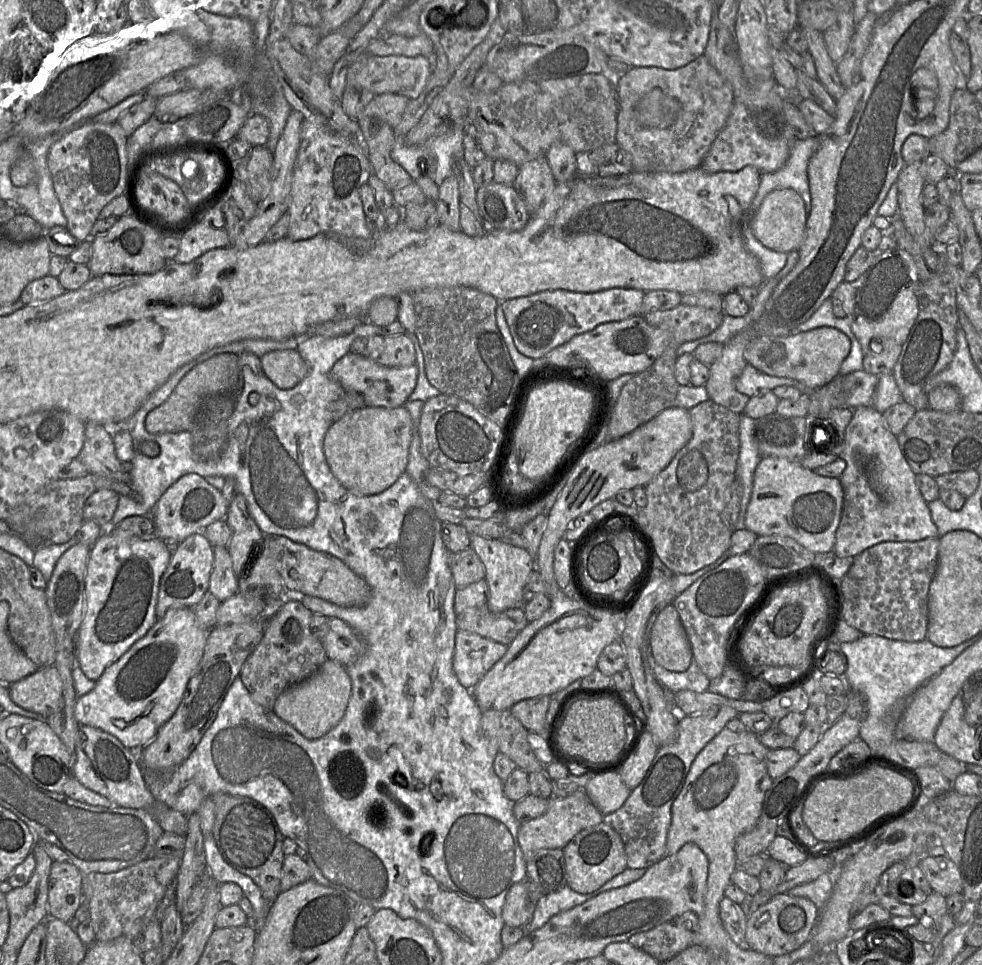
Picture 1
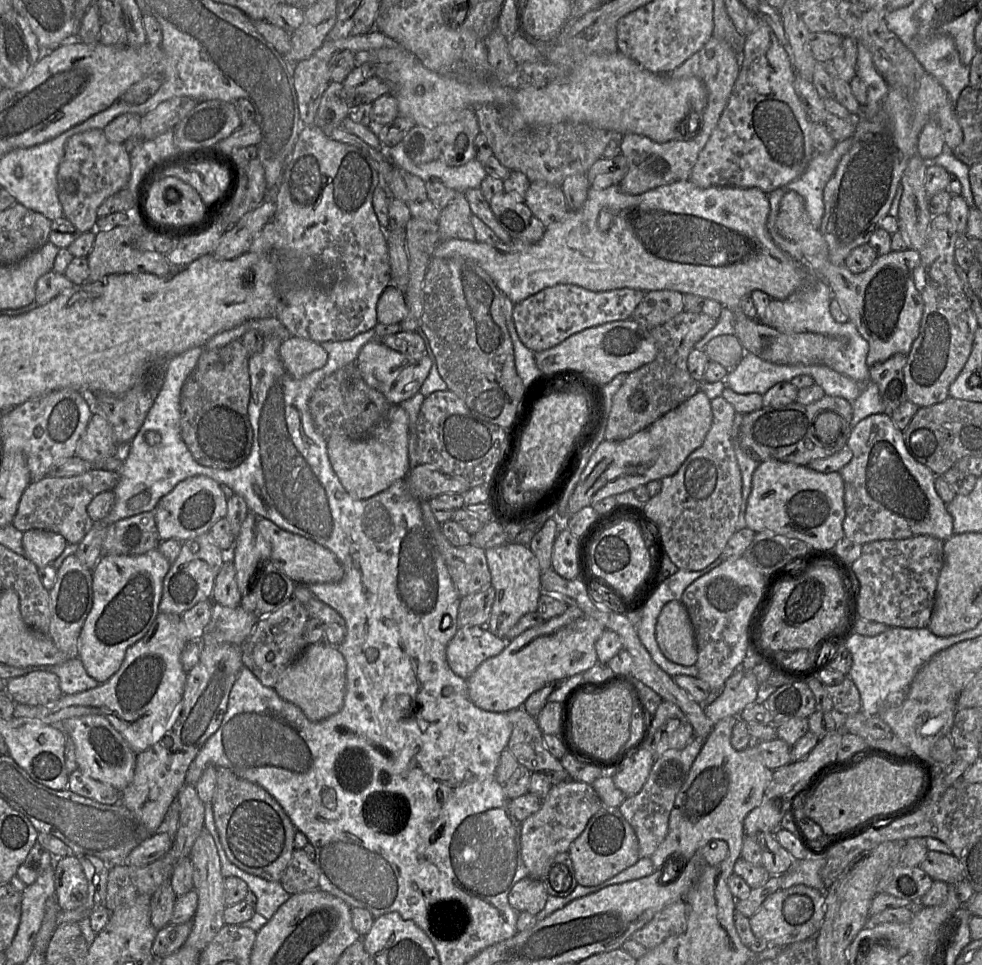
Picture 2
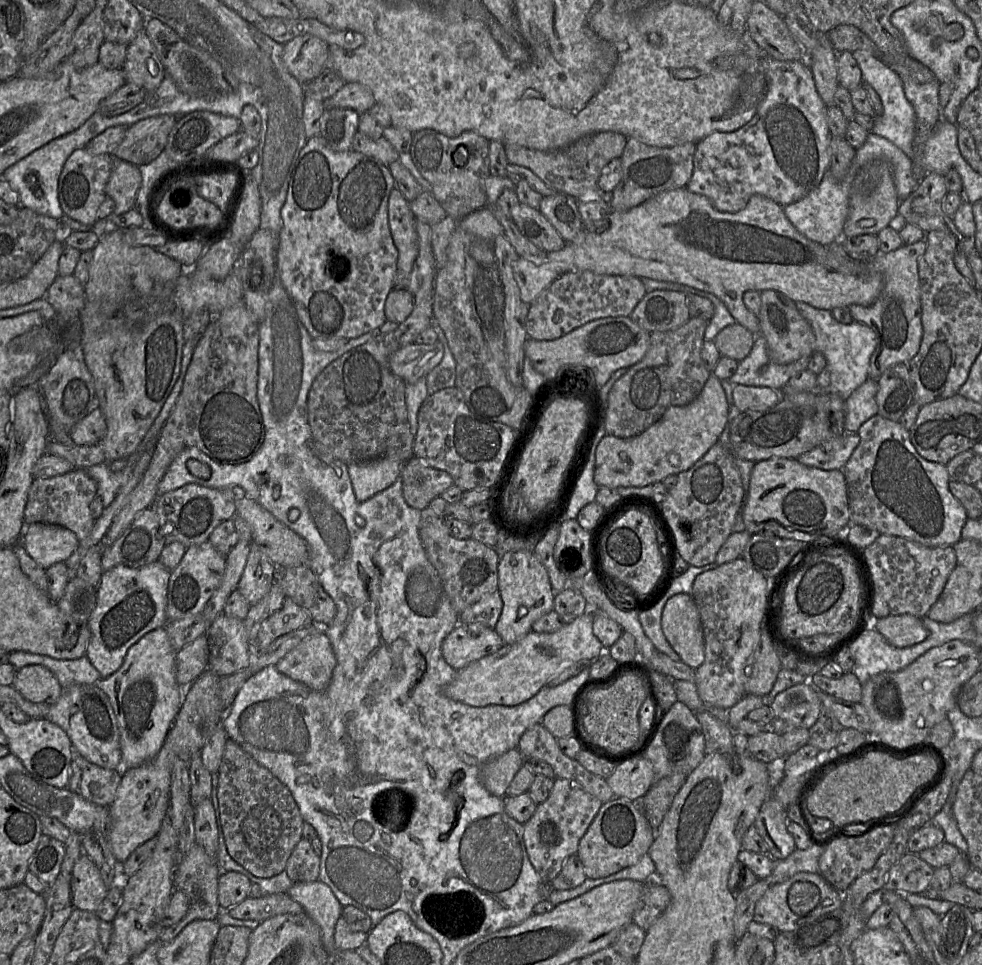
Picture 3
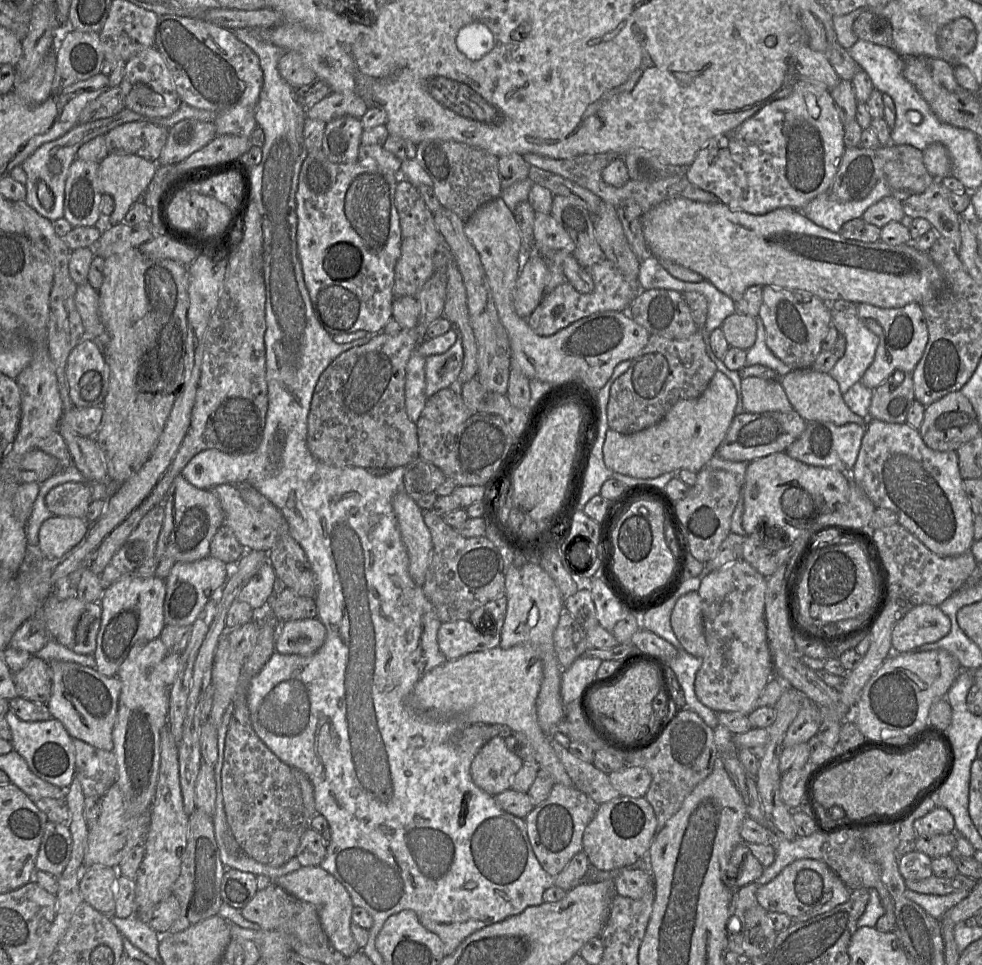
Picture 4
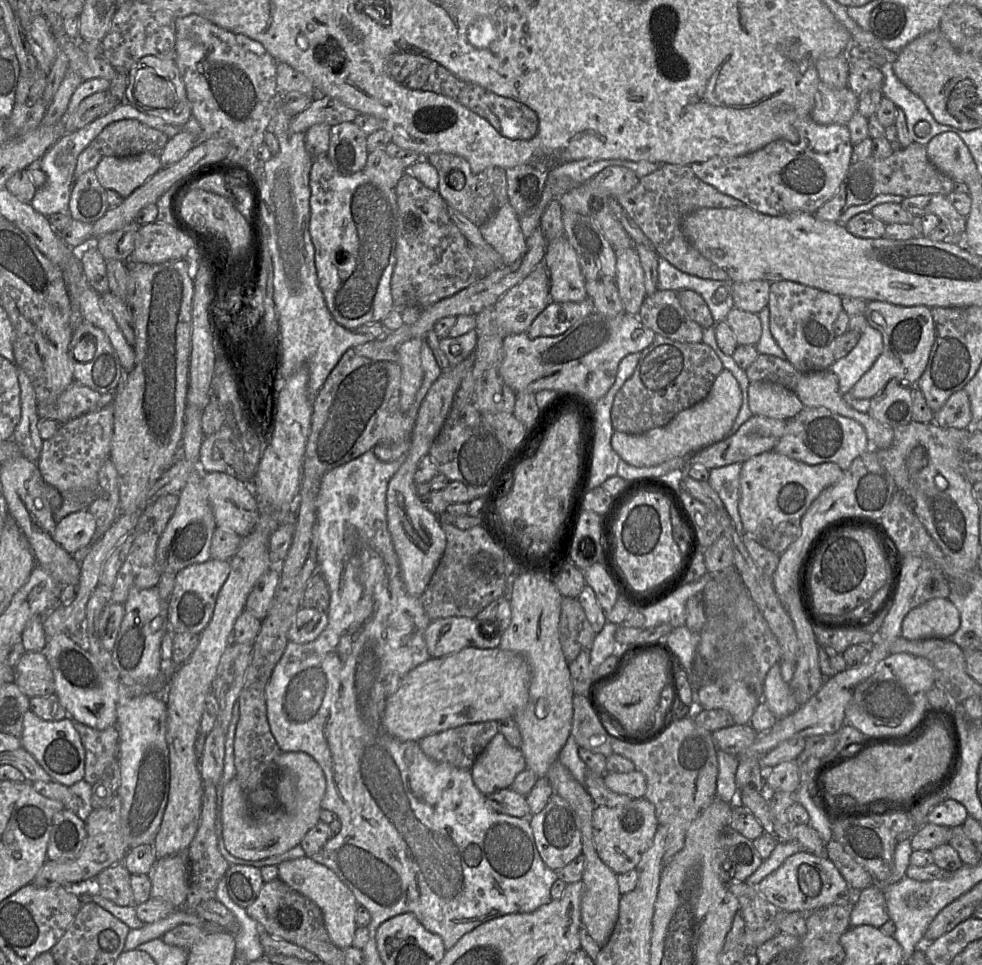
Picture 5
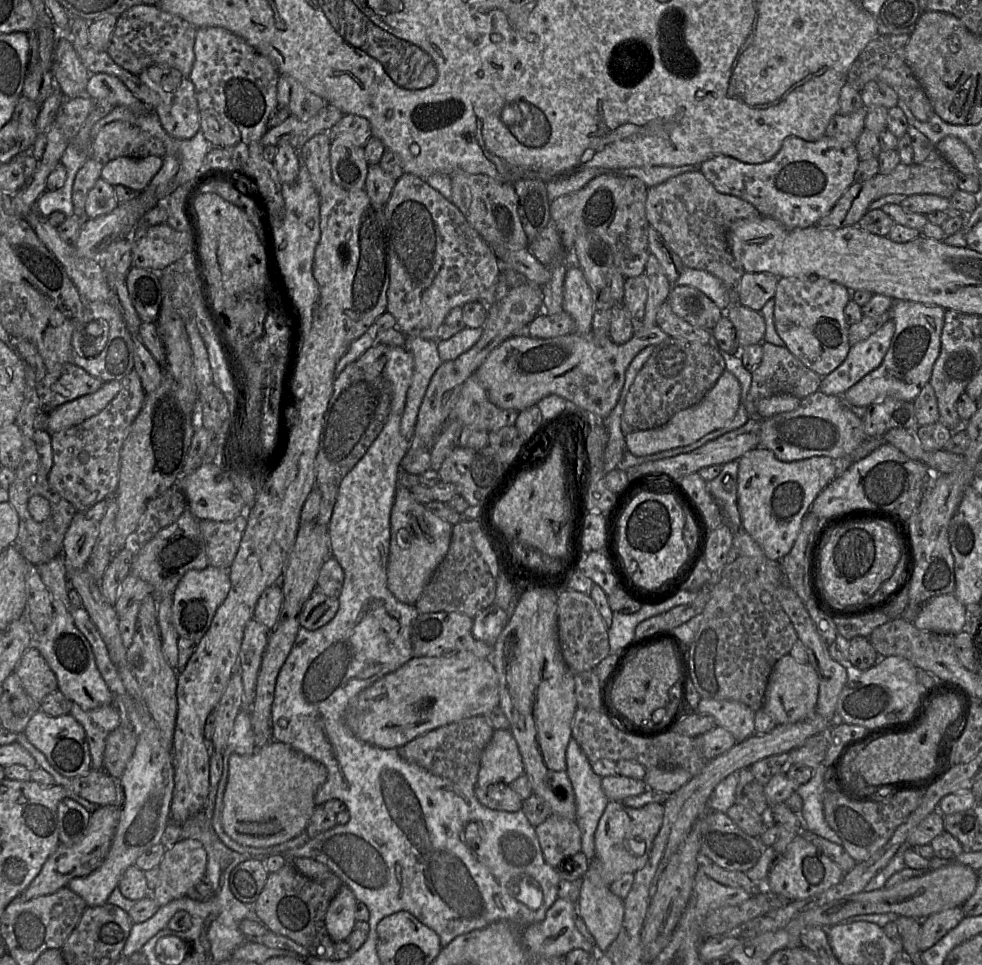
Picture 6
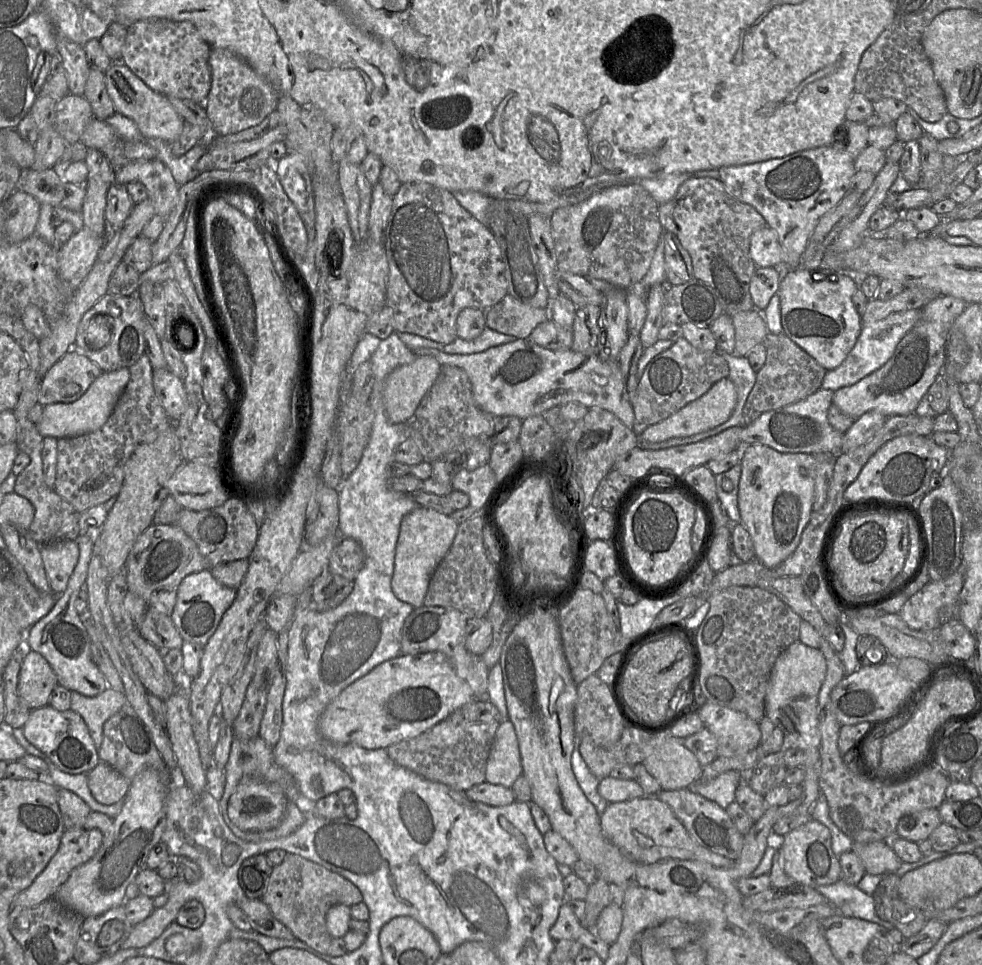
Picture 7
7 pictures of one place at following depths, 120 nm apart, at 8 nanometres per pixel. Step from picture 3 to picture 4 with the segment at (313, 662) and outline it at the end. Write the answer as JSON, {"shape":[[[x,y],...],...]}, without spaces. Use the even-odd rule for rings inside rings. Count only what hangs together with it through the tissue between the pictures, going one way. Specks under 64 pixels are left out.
{"shape":[[[318,619],[287,621],[280,624],[275,650],[284,655],[310,656],[324,644],[326,630]]]}

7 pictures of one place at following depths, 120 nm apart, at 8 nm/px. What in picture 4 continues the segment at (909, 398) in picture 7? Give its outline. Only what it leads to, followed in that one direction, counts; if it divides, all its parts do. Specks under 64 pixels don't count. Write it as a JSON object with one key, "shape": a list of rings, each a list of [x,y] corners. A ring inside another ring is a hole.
{"shape":[[[867,303],[857,305],[857,317],[879,338],[874,360],[860,382],[867,388],[874,390],[894,371],[912,374],[929,339],[922,306],[918,303],[910,303],[901,308],[880,308]]]}

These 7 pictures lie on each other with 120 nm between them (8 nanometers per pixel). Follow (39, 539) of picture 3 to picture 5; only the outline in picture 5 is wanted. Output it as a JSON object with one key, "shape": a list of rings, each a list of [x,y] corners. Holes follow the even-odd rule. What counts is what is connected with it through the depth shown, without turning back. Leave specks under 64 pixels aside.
{"shape":[[[87,509],[79,510],[56,522],[54,539],[71,555],[99,539],[96,538],[96,529],[97,520]]]}

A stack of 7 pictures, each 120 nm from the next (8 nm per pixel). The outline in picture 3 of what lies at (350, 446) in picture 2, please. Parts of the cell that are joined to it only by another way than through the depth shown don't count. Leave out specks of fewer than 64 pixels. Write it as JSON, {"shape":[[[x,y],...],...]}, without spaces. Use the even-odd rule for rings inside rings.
{"shape":[[[379,458],[364,463],[349,463],[348,473],[358,502],[364,502],[390,487],[401,475],[403,463]]]}

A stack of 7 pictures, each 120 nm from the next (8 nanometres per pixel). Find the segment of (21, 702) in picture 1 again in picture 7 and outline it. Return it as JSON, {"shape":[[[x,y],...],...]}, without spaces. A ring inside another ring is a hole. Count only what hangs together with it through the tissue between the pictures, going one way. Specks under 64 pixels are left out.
{"shape":[[[29,650],[25,655],[18,677],[17,691],[30,709],[48,704],[58,679],[51,665],[39,652]]]}

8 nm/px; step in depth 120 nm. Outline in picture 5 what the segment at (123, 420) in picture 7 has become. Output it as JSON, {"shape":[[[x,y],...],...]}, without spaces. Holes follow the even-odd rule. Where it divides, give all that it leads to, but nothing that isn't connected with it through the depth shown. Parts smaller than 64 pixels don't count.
{"shape":[[[112,404],[62,423],[53,437],[44,440],[36,462],[45,482],[61,493],[75,489],[100,491],[98,473],[104,462],[109,459],[113,428]]]}

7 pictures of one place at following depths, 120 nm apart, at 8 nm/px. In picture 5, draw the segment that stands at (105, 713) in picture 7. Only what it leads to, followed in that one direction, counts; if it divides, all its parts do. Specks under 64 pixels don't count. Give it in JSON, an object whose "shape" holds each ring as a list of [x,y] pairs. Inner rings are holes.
{"shape":[[[72,720],[85,750],[83,780],[94,785],[106,767],[118,757],[118,730],[115,726],[96,730]]]}

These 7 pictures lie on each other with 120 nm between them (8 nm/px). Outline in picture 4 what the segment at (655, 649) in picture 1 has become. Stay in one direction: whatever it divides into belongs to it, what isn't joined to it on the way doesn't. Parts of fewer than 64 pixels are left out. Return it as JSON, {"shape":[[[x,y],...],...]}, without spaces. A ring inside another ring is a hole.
{"shape":[[[697,591],[688,592],[677,600],[671,612],[670,623],[683,649],[697,658],[703,658],[707,644],[702,604]]]}

